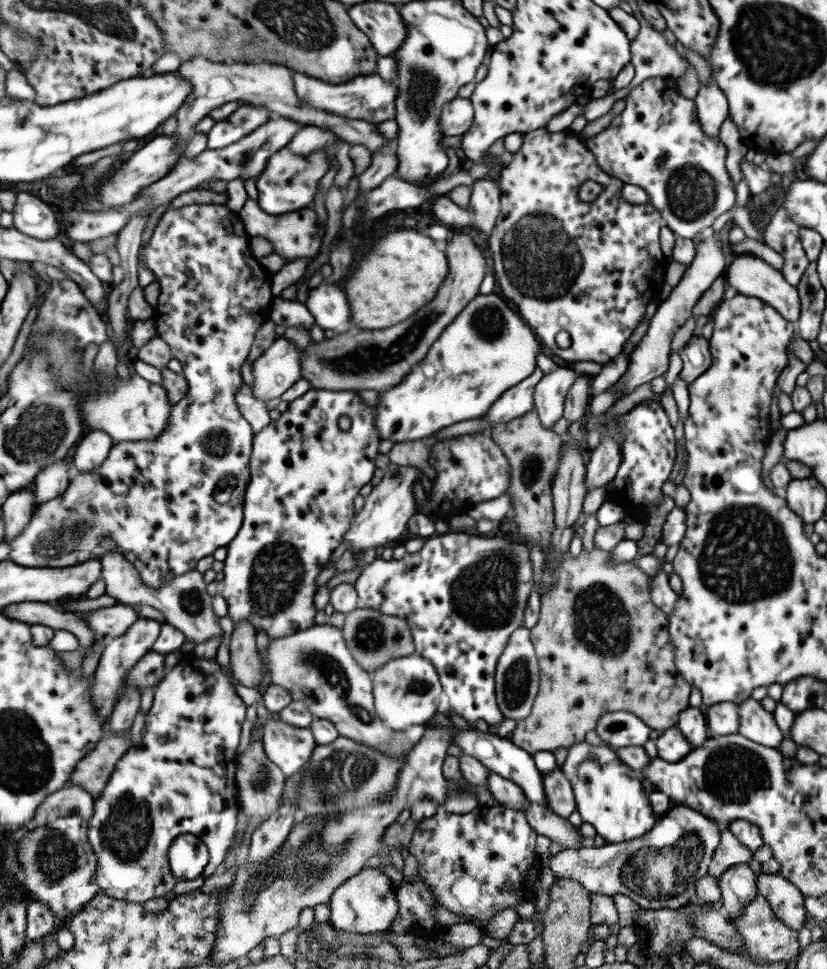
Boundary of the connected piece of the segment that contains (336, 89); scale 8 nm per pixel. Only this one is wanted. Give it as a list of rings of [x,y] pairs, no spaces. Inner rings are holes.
[[[296,72],[294,83],[300,99],[304,103],[316,106],[320,111],[343,118],[373,123],[394,120],[397,87],[391,82],[381,80],[378,74],[355,75],[349,82],[328,84],[318,80],[318,78],[309,77],[303,72]]]

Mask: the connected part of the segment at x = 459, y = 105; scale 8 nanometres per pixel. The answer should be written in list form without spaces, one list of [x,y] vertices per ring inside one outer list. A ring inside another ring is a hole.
[[[455,97],[441,107],[438,125],[442,136],[462,135],[472,123],[473,109],[469,99]]]

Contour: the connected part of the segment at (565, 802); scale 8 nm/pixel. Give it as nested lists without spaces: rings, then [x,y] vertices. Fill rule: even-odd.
[[[557,768],[549,774],[542,774],[541,780],[545,789],[547,809],[567,819],[569,814],[575,811],[573,792],[567,779],[563,778],[563,774]]]

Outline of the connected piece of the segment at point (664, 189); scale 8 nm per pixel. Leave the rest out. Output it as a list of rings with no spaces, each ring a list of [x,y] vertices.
[[[652,77],[641,81],[641,84],[637,87],[632,88],[623,98],[625,106],[623,110],[618,114],[614,115],[613,120],[609,123],[607,128],[604,128],[601,132],[598,132],[591,138],[583,138],[584,147],[588,148],[588,151],[592,152],[595,157],[597,166],[605,174],[610,177],[619,179],[623,184],[634,184],[640,186],[648,196],[648,203],[654,206],[658,211],[663,220],[665,220],[667,228],[673,232],[677,237],[684,239],[693,238],[698,232],[702,232],[704,229],[708,229],[711,223],[719,214],[727,212],[735,204],[735,189],[733,183],[729,179],[729,174],[725,169],[725,146],[721,143],[718,137],[708,137],[703,129],[700,127],[697,115],[695,114],[695,105],[693,99],[683,98],[676,89],[675,79],[672,77]]]

